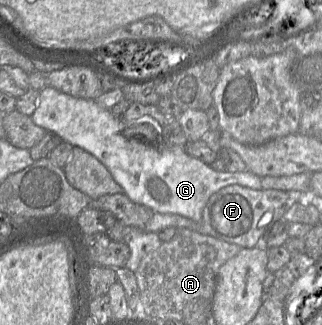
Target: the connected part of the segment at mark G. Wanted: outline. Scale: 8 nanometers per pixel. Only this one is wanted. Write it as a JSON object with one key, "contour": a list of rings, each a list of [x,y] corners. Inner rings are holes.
{"contour":[[[50,86],[39,93],[39,103],[31,115],[33,122],[56,133],[63,142],[80,147],[94,155],[111,173],[129,199],[151,208],[155,213],[178,214],[200,221],[210,197],[220,189],[237,184],[261,189],[261,177],[249,170],[218,172],[209,165],[187,154],[185,146],[169,141],[163,148],[153,148],[130,136],[131,128],[117,120],[110,110],[100,107],[95,100],[72,97]]]}

